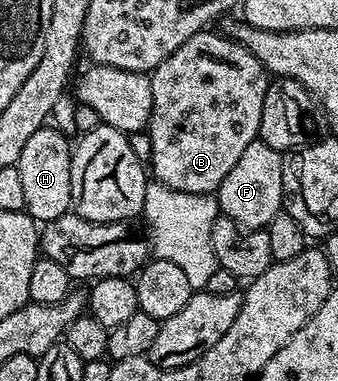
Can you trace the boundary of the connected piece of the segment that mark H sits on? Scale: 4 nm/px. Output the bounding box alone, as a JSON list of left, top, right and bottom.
[16,126,71,222]

